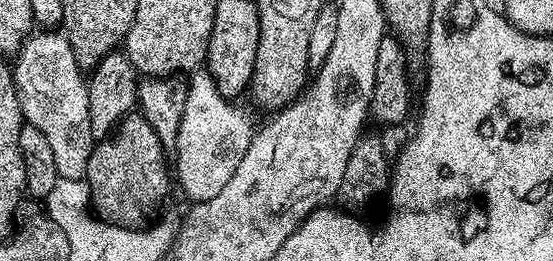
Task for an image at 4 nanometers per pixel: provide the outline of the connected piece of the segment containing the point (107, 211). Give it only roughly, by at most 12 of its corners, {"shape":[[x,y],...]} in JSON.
{"shape":[[139,112],[96,141],[94,213],[142,227],[171,186],[163,142]]}

